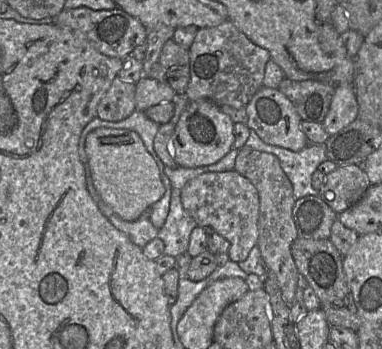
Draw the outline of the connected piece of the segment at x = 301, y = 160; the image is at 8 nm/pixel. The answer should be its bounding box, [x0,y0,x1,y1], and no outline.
[244,130,327,199]

